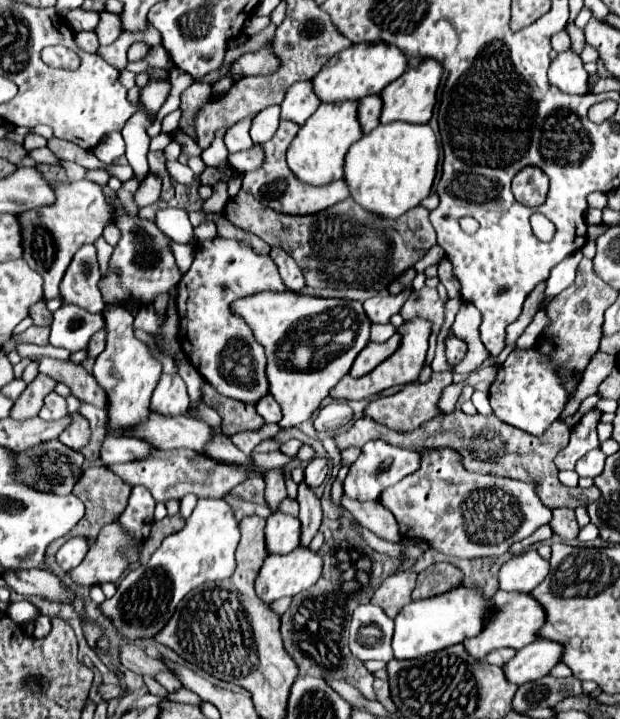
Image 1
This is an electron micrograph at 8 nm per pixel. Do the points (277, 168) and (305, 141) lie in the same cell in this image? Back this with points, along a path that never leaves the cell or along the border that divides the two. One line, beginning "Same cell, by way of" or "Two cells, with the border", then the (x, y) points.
Two cells, with the border (300, 126), (297, 136), (288, 148), (286, 162), (299, 183), (315, 187)

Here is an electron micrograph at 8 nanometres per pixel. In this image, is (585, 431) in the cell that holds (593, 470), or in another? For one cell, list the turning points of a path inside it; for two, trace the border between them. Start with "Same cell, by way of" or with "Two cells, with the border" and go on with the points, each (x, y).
Two cells, with the border (575, 470), (577, 461), (579, 461), (581, 457), (584, 457), (589, 451), (592, 451), (593, 449), (600, 448)

